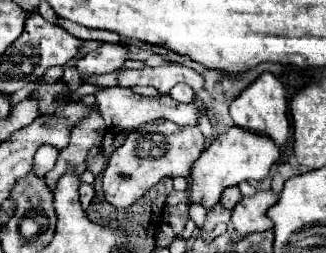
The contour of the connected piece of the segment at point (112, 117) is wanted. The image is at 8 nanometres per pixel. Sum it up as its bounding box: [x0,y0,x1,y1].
[95,87,197,129]

